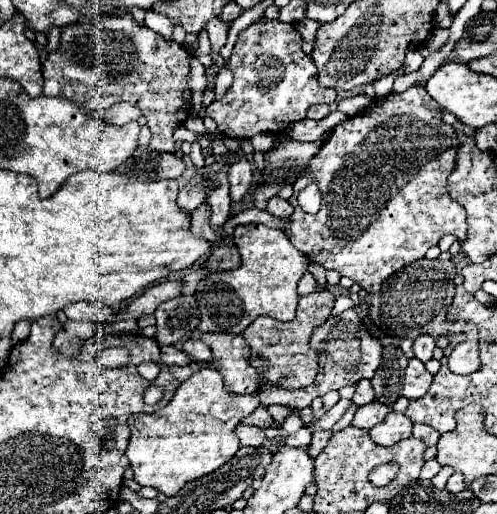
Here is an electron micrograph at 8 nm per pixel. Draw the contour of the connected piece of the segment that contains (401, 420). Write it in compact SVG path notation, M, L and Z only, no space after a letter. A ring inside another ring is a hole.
M391 411L391 413L385 417L383 423L375 425L375 427L369 431L369 435L371 435L371 439L373 439L377 445L389 447L389 445L395 445L395 443L407 439L407 437L411 435L411 427L413 427L413 423L411 423L405 415Z

